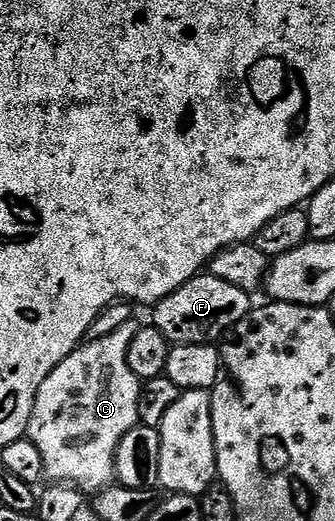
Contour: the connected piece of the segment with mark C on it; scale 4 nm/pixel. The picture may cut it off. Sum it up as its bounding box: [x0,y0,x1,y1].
[27,319,141,495]

